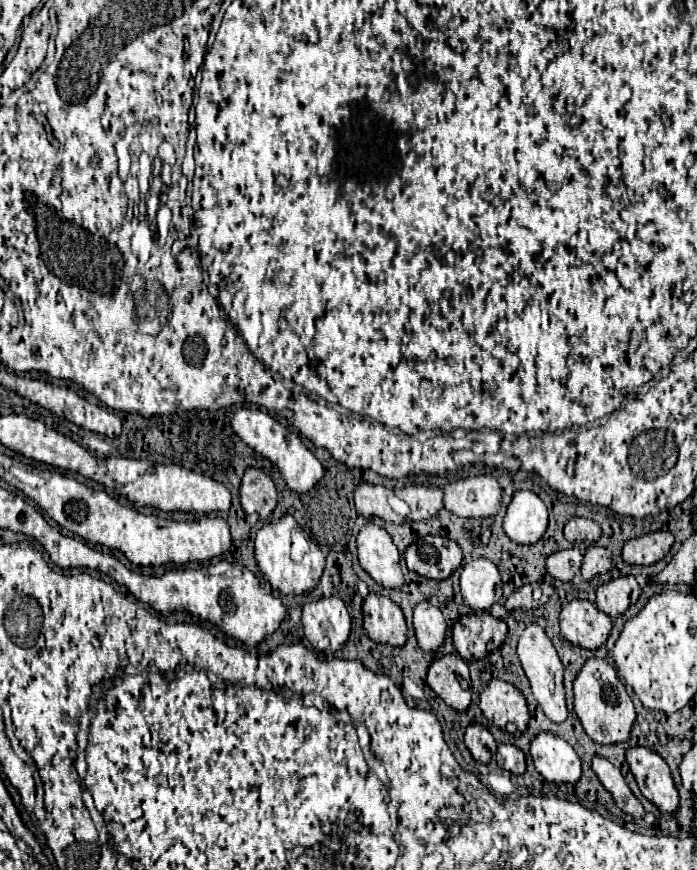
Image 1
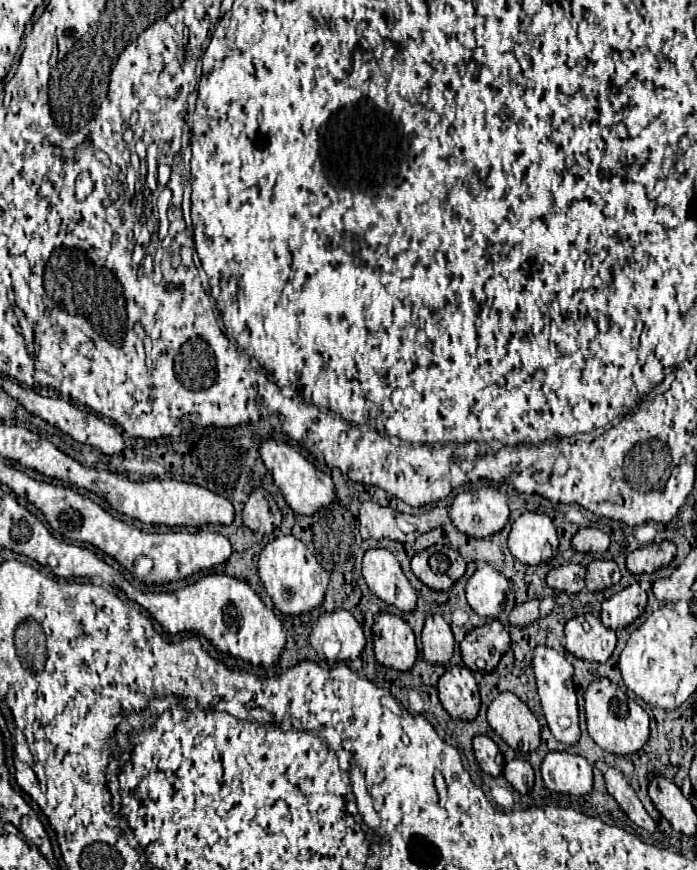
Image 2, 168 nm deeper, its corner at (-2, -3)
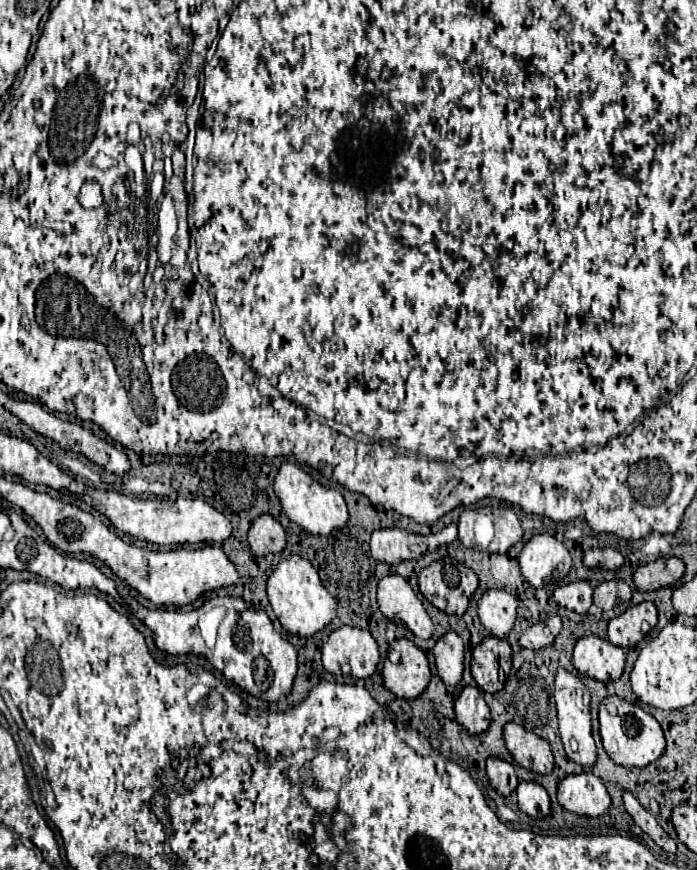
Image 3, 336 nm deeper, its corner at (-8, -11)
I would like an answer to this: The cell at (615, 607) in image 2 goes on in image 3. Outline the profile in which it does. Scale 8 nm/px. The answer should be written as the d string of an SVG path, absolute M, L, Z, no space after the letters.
M649 601L633 605L625 613L613 617L609 621L609 641L621 649L635 647L643 639L643 621L651 623L651 627L657 625L657 609Z

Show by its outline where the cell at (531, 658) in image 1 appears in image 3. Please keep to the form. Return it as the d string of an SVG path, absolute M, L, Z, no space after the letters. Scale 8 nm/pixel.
M561 669L555 677L555 701L557 701L557 717L559 717L559 733L565 747L565 753L571 761L591 767L597 761L597 747L591 735L591 711L589 711L589 691L583 681L569 671Z

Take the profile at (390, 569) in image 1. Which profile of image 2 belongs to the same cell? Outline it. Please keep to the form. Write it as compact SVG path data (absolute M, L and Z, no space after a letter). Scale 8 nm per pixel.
M367 549L365 551L365 555L363 555L363 579L369 585L369 589L373 591L373 595L377 595L381 601L395 605L399 611L413 611L415 609L415 601L417 601L415 589L411 587L411 583L403 575L397 557L389 549Z

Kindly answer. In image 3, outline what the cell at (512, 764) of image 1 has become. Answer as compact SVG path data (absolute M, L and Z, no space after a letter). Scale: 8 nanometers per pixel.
M521 781L517 787L519 809L529 817L547 817L551 813L551 799L539 783Z

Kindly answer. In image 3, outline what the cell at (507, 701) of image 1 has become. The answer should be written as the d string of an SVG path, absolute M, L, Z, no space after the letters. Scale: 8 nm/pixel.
M505 725L505 745L511 751L513 759L527 771L541 775L549 775L553 771L553 753L549 743L523 729L521 725Z

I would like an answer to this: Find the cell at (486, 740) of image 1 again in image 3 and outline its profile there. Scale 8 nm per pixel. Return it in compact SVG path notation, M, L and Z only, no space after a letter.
M497 757L487 759L487 777L489 777L489 783L493 785L493 789L503 797L509 797L519 785L513 765L503 759L497 759Z

